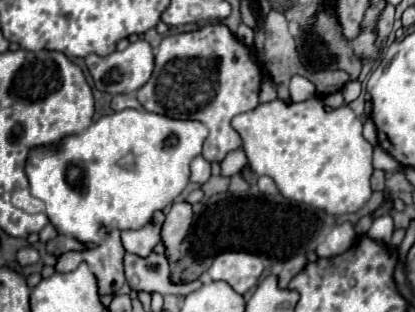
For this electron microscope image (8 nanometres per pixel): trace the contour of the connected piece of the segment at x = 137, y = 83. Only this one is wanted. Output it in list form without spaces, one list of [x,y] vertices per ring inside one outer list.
[[[145,39],[131,43],[125,51],[115,51],[107,57],[87,55],[87,69],[99,91],[119,95],[137,91],[153,73],[153,49]]]

